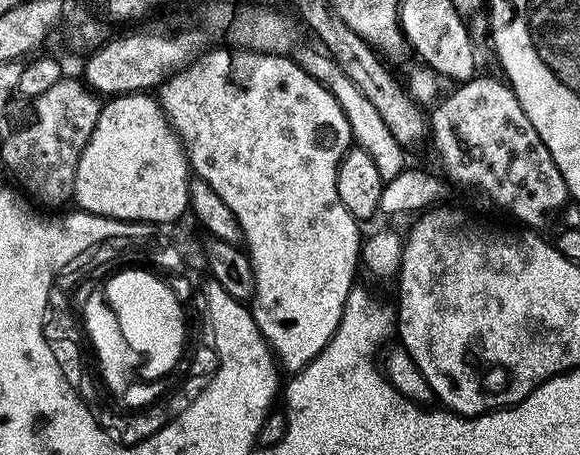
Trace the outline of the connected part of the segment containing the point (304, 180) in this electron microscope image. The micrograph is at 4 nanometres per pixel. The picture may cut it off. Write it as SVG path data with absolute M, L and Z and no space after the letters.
M227 46L222 47L215 49L212 47L210 50L204 51L196 56L190 64L186 64L182 70L174 72L167 80L163 81L158 89L157 98L163 106L163 111L167 113L175 132L183 141L194 175L201 177L205 182L209 182L209 186L213 186L213 190L217 190L221 202L225 202L225 206L229 206L229 210L233 210L233 218L237 218L237 222L241 226L243 231L242 243L245 245L246 254L251 260L251 269L255 279L253 299L249 304L251 317L255 319L261 334L270 344L280 369L284 373L294 374L301 371L305 366L309 366L309 362L313 362L313 358L317 358L317 354L321 354L321 350L325 350L325 346L333 338L333 334L341 322L341 314L347 296L356 283L355 268L357 272L361 264L360 225L351 216L345 203L341 202L341 197L337 192L339 164L348 149L352 147L352 133L350 124L342 112L337 98L317 78L310 77L297 62L291 60L287 55L232 50Z

